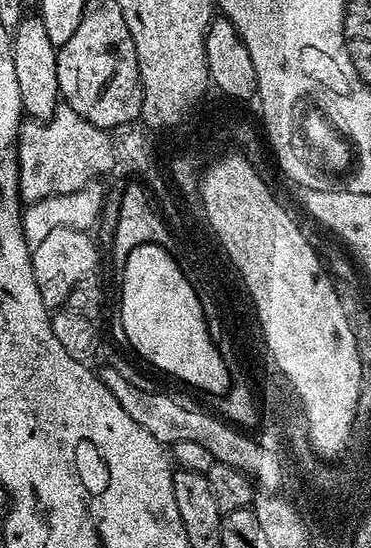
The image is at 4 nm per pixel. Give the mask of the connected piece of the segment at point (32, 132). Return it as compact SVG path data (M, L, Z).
M59 105L46 122L23 121L18 127L18 193L26 204L42 202L58 194L73 194L115 169L111 135L93 126L71 106Z

